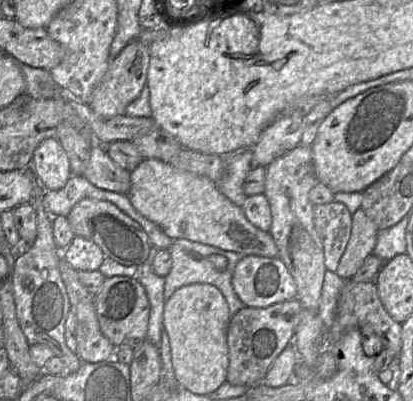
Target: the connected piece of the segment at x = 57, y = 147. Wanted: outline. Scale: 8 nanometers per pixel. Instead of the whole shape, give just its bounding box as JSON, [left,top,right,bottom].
[31,138,72,190]

